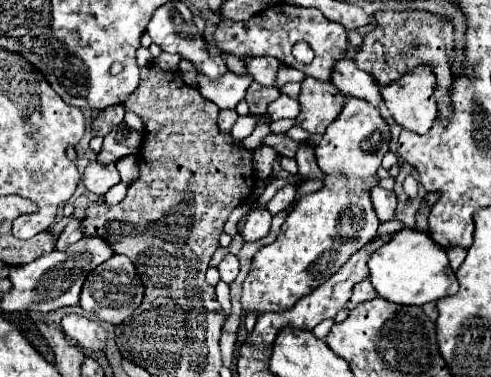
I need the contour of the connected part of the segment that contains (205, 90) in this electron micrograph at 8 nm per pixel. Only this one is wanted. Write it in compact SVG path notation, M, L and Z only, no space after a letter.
M229 73L229 75L223 75L223 79L219 79L217 83L205 79L201 75L201 89L199 93L213 101L219 109L235 109L235 105L245 97L245 91L249 87L253 79L249 75L235 75L235 73Z

